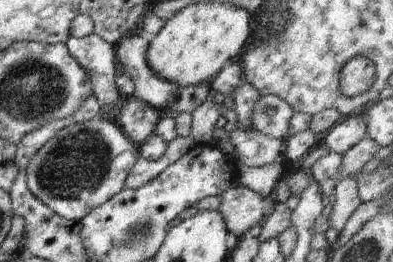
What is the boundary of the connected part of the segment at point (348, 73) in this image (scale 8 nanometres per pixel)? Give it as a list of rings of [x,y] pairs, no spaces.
[[[359,56],[351,58],[342,67],[339,87],[344,96],[355,97],[370,90],[375,81],[374,62],[368,57]]]

